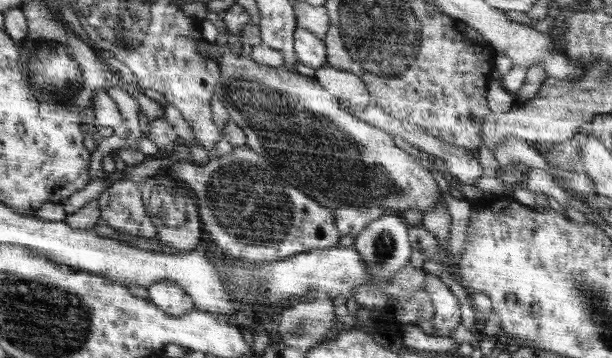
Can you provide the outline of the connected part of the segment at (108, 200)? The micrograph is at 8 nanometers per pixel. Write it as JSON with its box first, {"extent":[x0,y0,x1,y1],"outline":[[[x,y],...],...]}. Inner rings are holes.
{"extent":[96,179,157,238],"outline":[[[119,179],[106,188],[105,193],[96,199],[100,208],[100,220],[115,230],[127,232],[131,236],[142,236],[143,238],[154,238],[157,234],[156,226],[149,216],[142,201],[141,191],[137,184],[129,179]]]}

